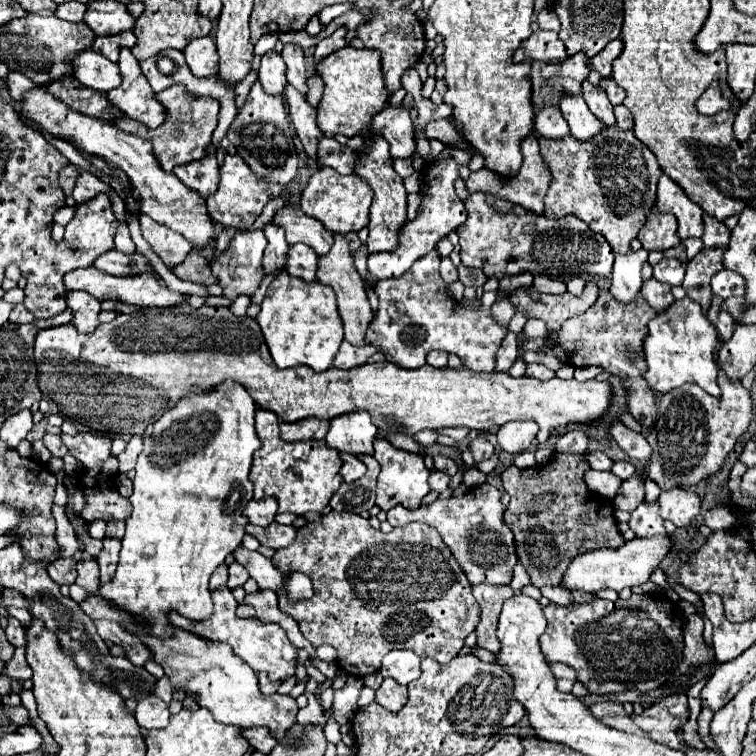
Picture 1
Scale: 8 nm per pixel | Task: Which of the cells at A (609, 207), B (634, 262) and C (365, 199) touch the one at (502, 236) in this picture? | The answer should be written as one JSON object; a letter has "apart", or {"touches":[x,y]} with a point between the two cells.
{"A":{"touches":[585,224]},"B":{"touches":[612,264]},"C":"apart"}

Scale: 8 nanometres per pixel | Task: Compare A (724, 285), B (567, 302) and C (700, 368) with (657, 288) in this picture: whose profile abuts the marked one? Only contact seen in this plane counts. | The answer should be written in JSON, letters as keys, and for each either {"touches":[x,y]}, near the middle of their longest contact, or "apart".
{"A":"apart","B":"apart","C":{"touches":[667,307]}}

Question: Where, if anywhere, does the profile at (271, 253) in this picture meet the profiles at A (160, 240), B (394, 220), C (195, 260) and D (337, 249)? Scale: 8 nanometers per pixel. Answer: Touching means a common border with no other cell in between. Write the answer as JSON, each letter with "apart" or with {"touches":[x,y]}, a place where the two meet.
{"A":"apart","B":"apart","C":"apart","D":"apart"}

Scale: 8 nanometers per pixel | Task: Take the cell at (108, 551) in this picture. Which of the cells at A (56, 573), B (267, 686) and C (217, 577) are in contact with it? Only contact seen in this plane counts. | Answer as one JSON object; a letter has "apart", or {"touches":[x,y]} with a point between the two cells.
{"A":"apart","B":"apart","C":"apart"}

